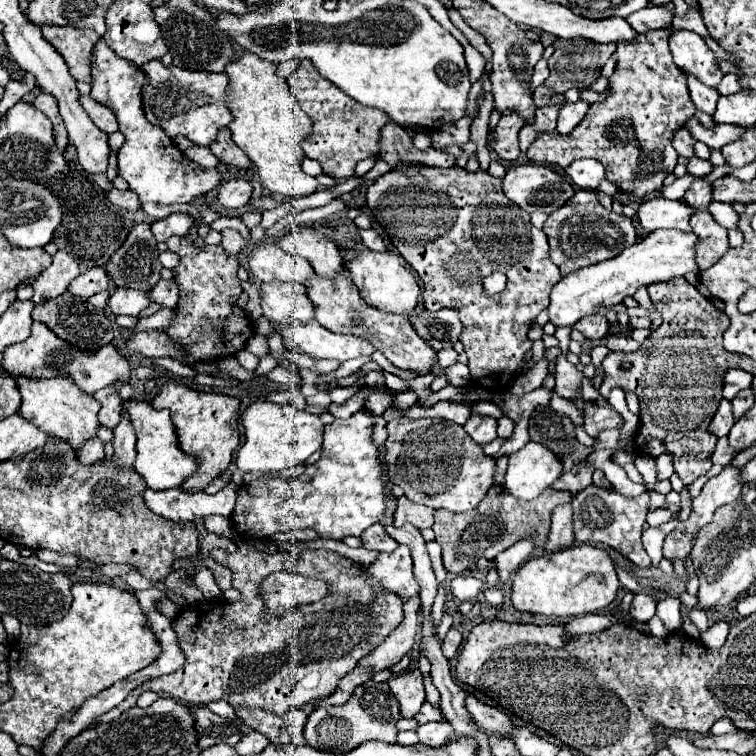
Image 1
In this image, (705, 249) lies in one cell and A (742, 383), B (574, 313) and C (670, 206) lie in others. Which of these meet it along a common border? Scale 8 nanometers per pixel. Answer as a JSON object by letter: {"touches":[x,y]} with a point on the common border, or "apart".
{"A":"apart","B":{"touches":[694,250]},"C":{"touches":[690,219]}}

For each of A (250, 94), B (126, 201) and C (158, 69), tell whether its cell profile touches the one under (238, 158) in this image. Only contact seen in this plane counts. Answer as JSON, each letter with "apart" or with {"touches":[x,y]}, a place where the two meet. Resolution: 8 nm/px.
{"A":{"touches":[239,146]},"B":"apart","C":{"touches":[216,133]}}

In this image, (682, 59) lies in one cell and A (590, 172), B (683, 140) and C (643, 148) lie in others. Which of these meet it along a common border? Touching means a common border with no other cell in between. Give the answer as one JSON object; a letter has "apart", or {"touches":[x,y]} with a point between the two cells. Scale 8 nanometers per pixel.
{"A":"apart","B":"apart","C":{"touches":[669,46]}}

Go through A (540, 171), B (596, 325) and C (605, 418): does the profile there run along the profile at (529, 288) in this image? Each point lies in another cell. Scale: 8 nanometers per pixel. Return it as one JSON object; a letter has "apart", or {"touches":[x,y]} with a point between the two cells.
{"A":{"touches":[510,201]},"B":"apart","C":"apart"}

